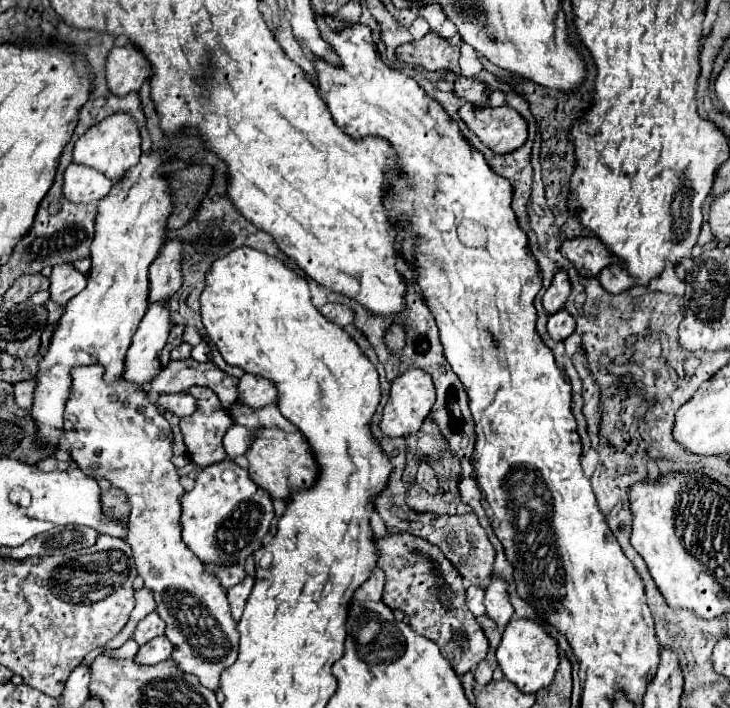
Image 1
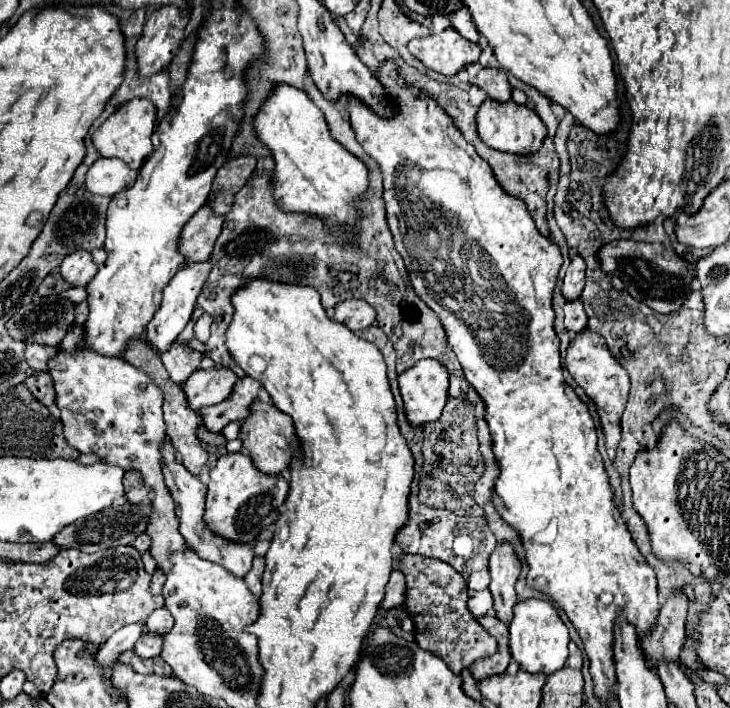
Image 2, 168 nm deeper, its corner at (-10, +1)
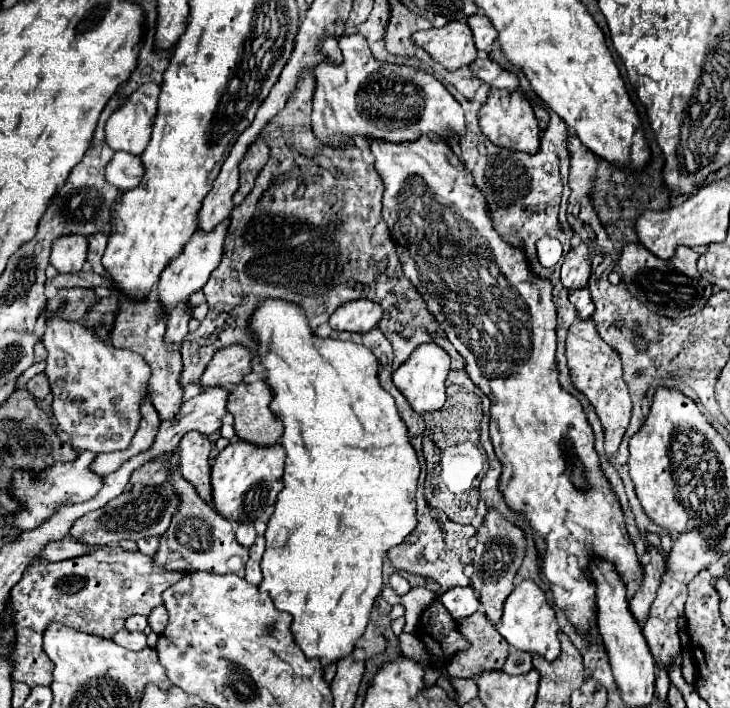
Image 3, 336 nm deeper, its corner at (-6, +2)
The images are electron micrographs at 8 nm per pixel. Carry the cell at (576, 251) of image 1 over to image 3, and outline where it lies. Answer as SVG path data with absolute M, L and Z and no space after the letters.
M629 243L625 245L619 259L621 279L629 287L629 293L653 313L669 319L689 317L699 313L713 295L713 285L703 281L697 271L697 259L699 253L689 247L679 247L671 261L659 261L657 257L651 257L651 253L647 253L647 249L643 249L639 243Z

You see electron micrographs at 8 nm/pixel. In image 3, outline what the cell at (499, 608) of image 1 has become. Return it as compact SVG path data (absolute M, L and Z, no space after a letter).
M495 509L487 511L475 537L477 537L477 545L475 545L475 557L471 561L471 565L473 565L471 587L473 587L473 591L479 593L479 601L483 605L487 619L493 623L499 623L501 615L503 615L503 603L511 595L513 579L515 579L517 569L521 567L521 561L525 557L527 539L525 539L525 533L517 525L511 525Z

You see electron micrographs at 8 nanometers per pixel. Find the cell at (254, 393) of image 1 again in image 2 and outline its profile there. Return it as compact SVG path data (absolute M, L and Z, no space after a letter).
M239 378L229 398L215 406L207 406L207 410L201 410L199 414L203 414L209 430L223 430L231 420L245 420L251 414L253 402L259 400L259 390L261 386L253 378Z

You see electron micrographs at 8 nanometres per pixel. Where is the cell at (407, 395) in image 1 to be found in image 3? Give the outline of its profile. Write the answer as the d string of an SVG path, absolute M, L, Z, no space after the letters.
M423 343L393 373L393 383L407 397L407 401L411 403L411 407L417 413L427 413L427 411L437 411L437 409L443 407L447 373L449 373L449 355L447 355L447 351L441 349L437 343Z

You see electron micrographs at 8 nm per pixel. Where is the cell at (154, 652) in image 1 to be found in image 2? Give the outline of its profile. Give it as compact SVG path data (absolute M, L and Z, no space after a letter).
M143 634L135 644L135 654L139 658L157 658L163 648L163 638L153 634Z

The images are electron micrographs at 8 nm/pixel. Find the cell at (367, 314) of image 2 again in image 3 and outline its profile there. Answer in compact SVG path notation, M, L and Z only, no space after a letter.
M369 299L349 301L347 305L341 305L331 315L331 329L335 331L351 331L351 333L367 333L377 327L379 319L383 317L383 309L379 303Z

